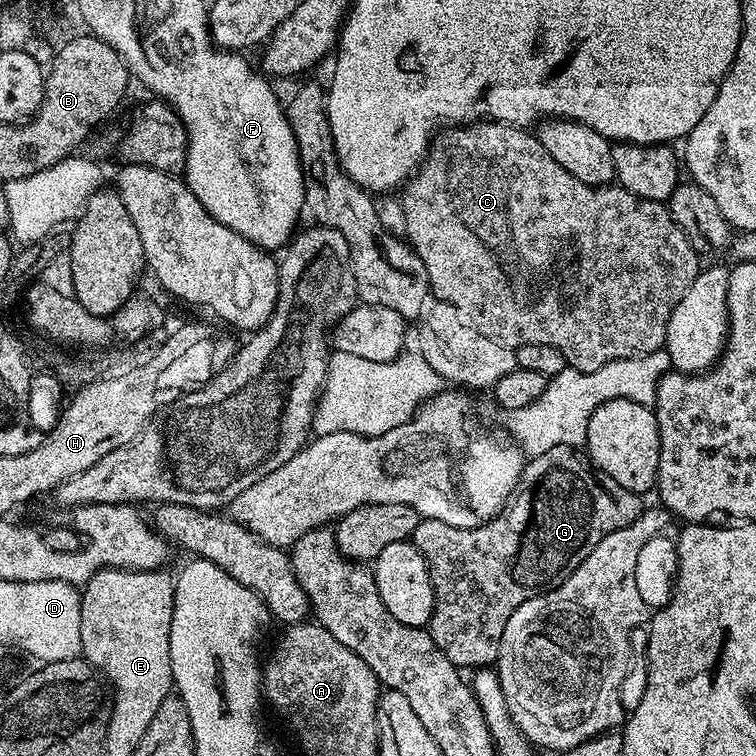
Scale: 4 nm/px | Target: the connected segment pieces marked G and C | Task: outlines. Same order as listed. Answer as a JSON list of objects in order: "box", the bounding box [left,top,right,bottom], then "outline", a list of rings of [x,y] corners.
[{"box":[410,444,642,670],"outline":[[[563,444],[546,450],[546,454],[531,457],[525,463],[511,499],[493,520],[476,528],[459,528],[433,518],[421,519],[420,525],[412,531],[410,542],[428,564],[434,604],[426,631],[433,645],[444,651],[448,664],[452,666],[461,664],[464,668],[476,670],[481,666],[495,665],[510,614],[514,614],[522,602],[566,582],[606,534],[630,527],[642,515],[640,500],[637,493],[618,486],[618,482],[603,472],[595,471],[583,451]]]},{"box":[400,118,702,372],"outline":[[[488,118],[485,124],[472,124],[469,128],[452,128],[433,142],[432,149],[430,144],[424,169],[403,185],[404,197],[400,200],[400,208],[404,211],[404,228],[408,231],[406,239],[426,266],[431,295],[436,300],[450,302],[477,330],[506,347],[515,349],[530,342],[554,346],[562,350],[562,354],[568,359],[568,367],[580,372],[593,372],[606,366],[606,362],[611,360],[635,356],[638,350],[645,347],[644,339],[655,328],[657,331],[662,318],[672,313],[672,307],[680,301],[682,294],[686,294],[686,290],[690,290],[690,286],[700,275],[702,263],[696,257],[697,249],[674,222],[661,201],[635,196],[630,190],[619,186],[597,186],[579,180],[574,174],[570,174],[570,170],[558,166],[558,162],[550,158],[539,138],[524,131],[528,130],[496,118]]]}]

